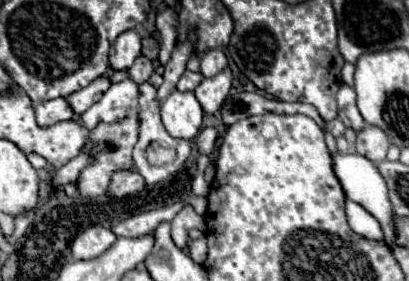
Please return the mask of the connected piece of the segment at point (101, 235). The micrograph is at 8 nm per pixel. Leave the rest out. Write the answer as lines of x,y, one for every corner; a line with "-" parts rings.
89,226
79,236
75,236
75,240
71,242
73,258
75,260
91,260
91,258
97,258
107,248
111,248
111,244
115,244
115,240
117,240
117,236
111,232
111,228
105,228
105,226

